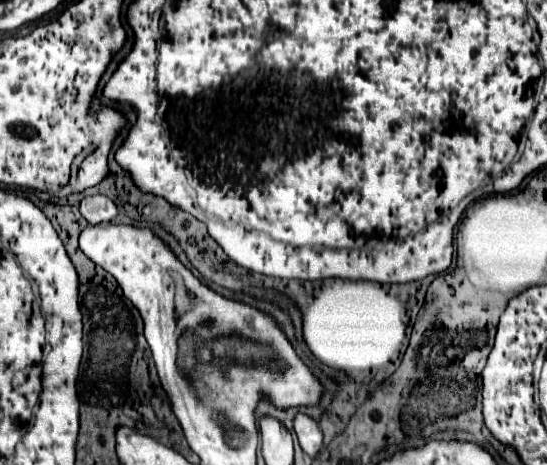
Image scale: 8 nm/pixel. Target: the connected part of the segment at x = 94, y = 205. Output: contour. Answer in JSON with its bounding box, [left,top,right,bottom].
[79,195,117,225]

